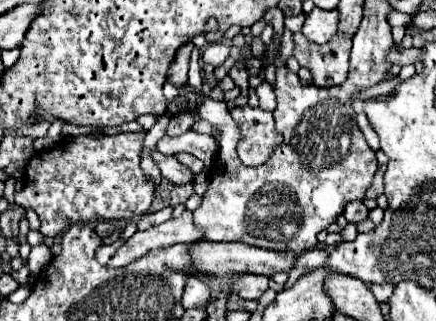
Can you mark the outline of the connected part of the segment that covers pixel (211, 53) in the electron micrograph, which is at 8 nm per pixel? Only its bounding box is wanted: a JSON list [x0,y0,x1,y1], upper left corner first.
[202,44,228,66]

